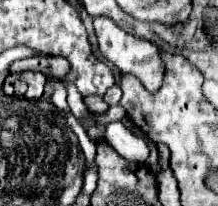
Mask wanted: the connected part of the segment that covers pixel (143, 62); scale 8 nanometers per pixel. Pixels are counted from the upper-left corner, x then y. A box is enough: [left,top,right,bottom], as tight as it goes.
[94,17,164,93]

